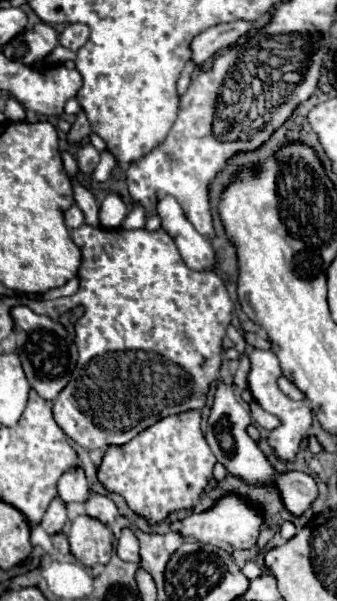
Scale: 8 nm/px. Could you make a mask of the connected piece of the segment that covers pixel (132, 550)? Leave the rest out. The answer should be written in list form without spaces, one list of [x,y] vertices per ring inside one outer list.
[[[122,530],[122,536],[118,540],[118,556],[122,560],[130,560],[130,562],[138,562],[140,560],[138,540],[136,540],[132,530]]]

